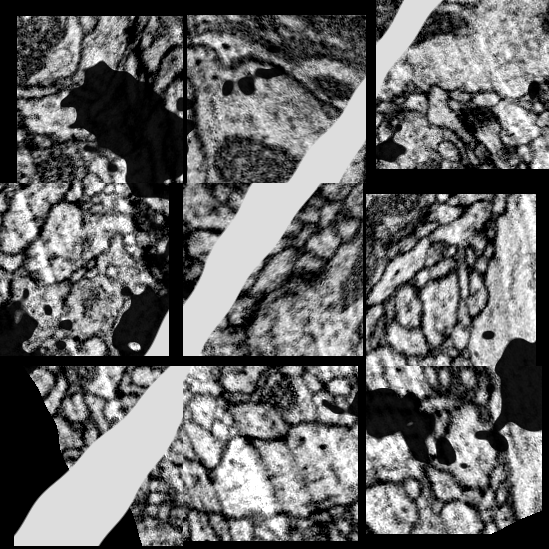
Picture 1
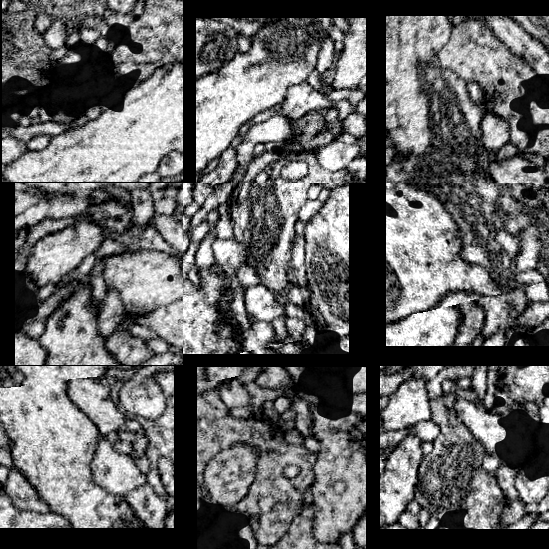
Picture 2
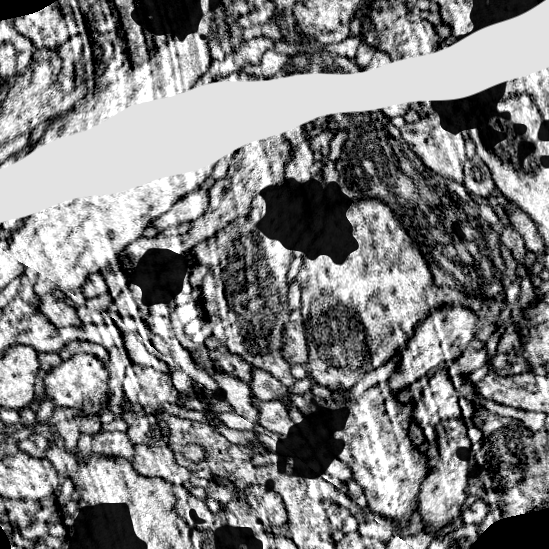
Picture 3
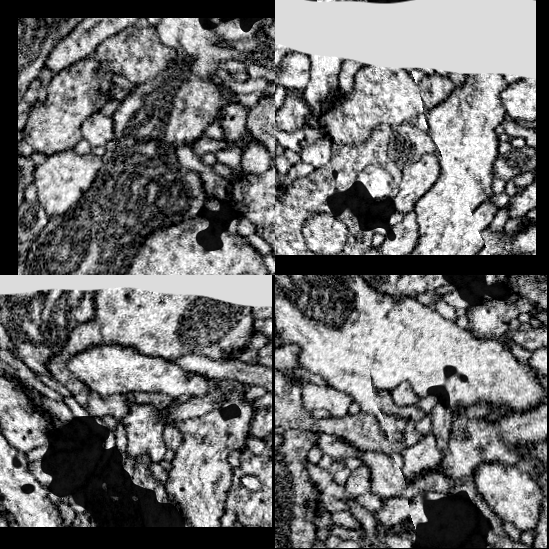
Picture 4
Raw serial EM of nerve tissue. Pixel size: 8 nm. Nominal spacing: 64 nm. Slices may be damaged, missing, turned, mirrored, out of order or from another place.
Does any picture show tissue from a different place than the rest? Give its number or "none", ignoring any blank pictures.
none

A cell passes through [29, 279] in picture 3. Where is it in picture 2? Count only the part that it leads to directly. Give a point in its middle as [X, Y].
[141, 200]

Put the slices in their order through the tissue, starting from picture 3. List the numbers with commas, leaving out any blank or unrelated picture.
3, 4, 2, 1

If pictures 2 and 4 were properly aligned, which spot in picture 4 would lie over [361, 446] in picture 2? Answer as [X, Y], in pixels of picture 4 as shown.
[188, 455]

